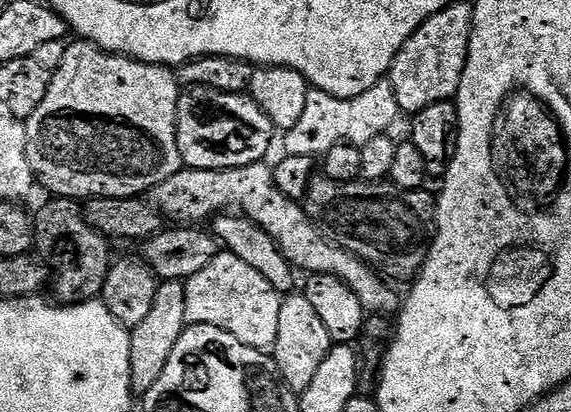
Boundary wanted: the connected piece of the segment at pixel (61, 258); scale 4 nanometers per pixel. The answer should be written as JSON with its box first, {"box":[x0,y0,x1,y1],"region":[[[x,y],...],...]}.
{"box":[33,198,112,306],"region":[[[50,198],[33,221],[37,255],[52,273],[53,299],[62,306],[99,299],[110,273],[112,244],[86,219],[83,205],[69,198]]]}

